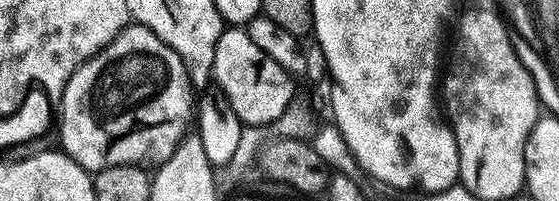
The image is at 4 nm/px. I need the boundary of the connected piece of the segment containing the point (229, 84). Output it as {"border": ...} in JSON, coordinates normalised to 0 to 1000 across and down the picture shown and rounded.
{"border":[[[426,144],[399,149],[397,194],[386,204],[379,393],[401,483],[408,483],[408,522],[415,522],[422,582],[442,637],[469,642],[474,612],[490,622],[530,493],[528,378],[510,353],[456,209],[447,204],[442,169]]]}

